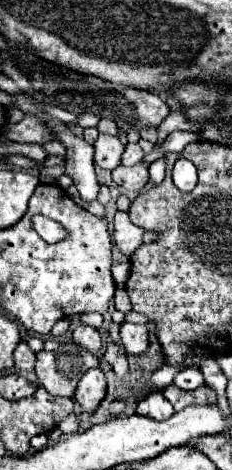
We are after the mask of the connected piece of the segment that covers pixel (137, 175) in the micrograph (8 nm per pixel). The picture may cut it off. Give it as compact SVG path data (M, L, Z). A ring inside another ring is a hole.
M135 164L135 166L117 166L113 170L113 180L115 184L123 186L125 190L133 190L139 192L141 188L145 188L145 184L149 182L149 168L145 164Z

